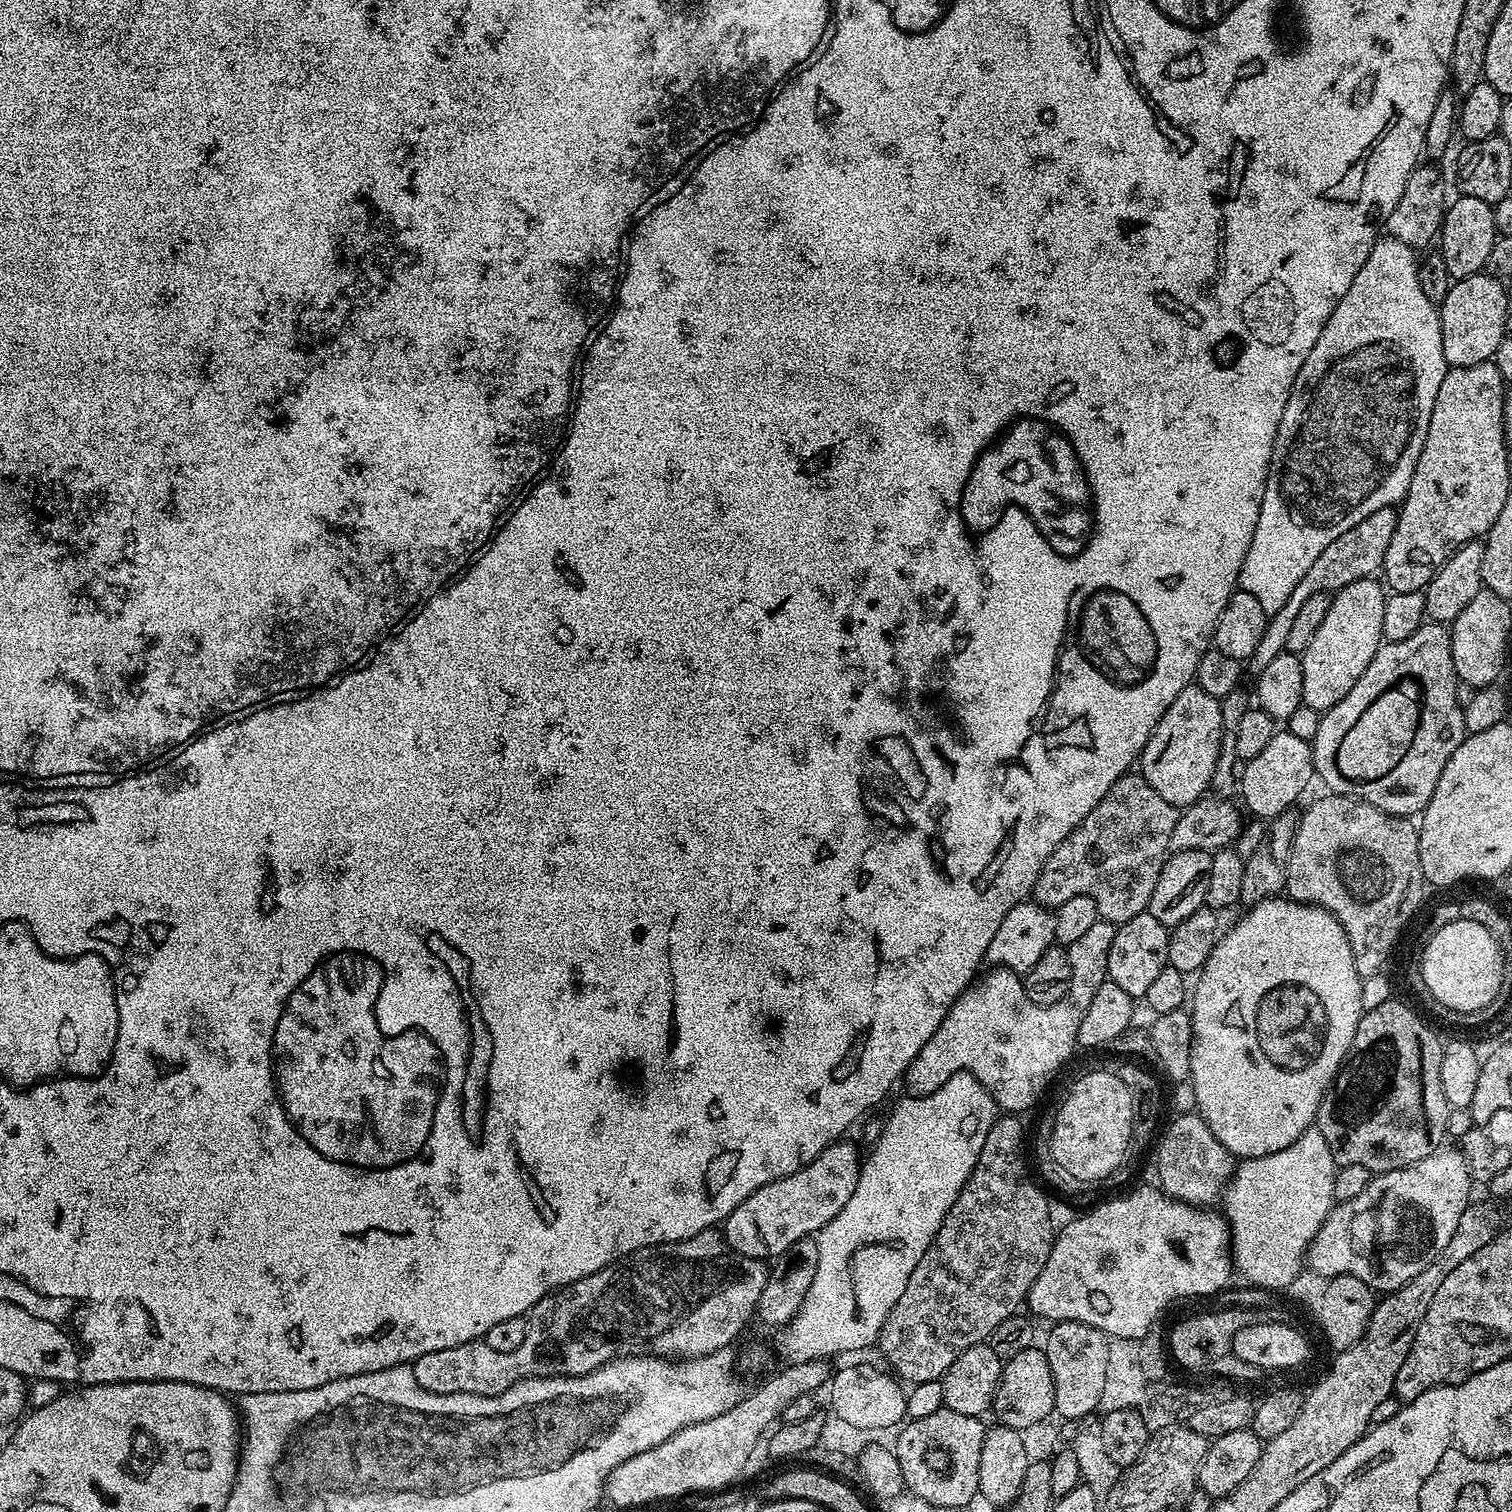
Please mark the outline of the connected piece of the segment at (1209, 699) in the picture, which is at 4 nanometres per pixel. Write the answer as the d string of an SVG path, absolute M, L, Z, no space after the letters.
M1193 682L1170 702L1170 710L1166 710L1158 726L1154 726L1146 746L1140 751L1139 775L1177 810L1186 809L1196 800L1205 799L1212 787L1221 738L1220 701Z

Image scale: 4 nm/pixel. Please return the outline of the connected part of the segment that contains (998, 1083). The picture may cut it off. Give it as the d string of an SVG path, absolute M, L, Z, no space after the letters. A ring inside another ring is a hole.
M1099 920L1094 922L1094 927L1091 928L1082 938L1078 938L1078 942L1067 945L1066 951L1069 956L1070 982L1069 989L1066 990L1065 996L1060 1000L1051 1002L1037 1002L1027 996L1027 991L1024 988L1024 981L1017 973L1011 972L1008 968L1003 966L992 966L977 979L975 982L969 984L968 989L956 999L954 1006L950 1006L950 1010L946 1014L946 1018L942 1018L942 1022L938 1026L938 1030L931 1035L931 1038L922 1046L922 1050L916 1055L914 1062L910 1064L904 1075L904 1086L907 1086L909 1095L912 1096L929 1096L934 1090L938 1090L943 1084L954 1074L959 1072L968 1072L974 1078L978 1078L978 1082L982 1082L984 1089L990 1094L990 1098L994 1098L997 1109L1003 1110L1008 1114L1024 1114L1027 1108L1032 1108L1040 1100L1040 1095L1048 1088L1048 1083L1052 1080L1052 1075L1067 1062L1072 1056L1072 1051L1077 1051L1078 1045L1076 1039L1078 1038L1078 1026L1082 1024L1082 1014L1086 1014L1087 1007L1090 1006L1091 999L1094 994L1098 994L1098 986L1102 986L1102 982L1108 979L1108 971L1106 970L1106 954L1110 954L1110 946L1114 942L1114 934L1116 933L1117 925L1109 924L1106 920Z

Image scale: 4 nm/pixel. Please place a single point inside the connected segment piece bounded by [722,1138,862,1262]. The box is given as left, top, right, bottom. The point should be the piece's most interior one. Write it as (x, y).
(797, 1207)

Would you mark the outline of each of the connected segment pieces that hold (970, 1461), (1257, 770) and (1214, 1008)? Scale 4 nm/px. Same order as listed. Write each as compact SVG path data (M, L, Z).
M946 1407L926 1418L908 1420L899 1429L900 1437L894 1443L905 1489L911 1495L930 1502L937 1510L964 1508L972 1499L977 1499L980 1491L978 1462L982 1458L986 1431L984 1422L979 1416L967 1417Z
M1278 730L1258 755L1243 765L1238 776L1238 796L1244 799L1243 807L1248 807L1253 817L1265 816L1265 821L1271 822L1293 807L1292 803L1307 790L1311 780L1314 780L1311 743L1294 738L1287 730Z
M1276 895L1272 899L1258 902L1249 907L1245 916L1225 931L1210 950L1204 967L1195 977L1196 988L1190 992L1190 1011L1192 1013L1192 1053L1190 1054L1190 1079L1194 1098L1196 1099L1196 1112L1210 1126L1214 1138L1226 1146L1233 1156L1253 1160L1266 1154L1274 1154L1278 1150L1286 1150L1298 1134L1313 1127L1316 1115L1324 1095L1332 1086L1344 1059L1348 1057L1350 1042L1354 1042L1354 1034L1358 1030L1358 1022L1365 1011L1364 996L1360 993L1362 977L1354 966L1354 954L1350 950L1350 942L1342 930L1340 923L1330 915L1325 908L1317 904L1303 904L1297 900L1289 900L1283 895Z

